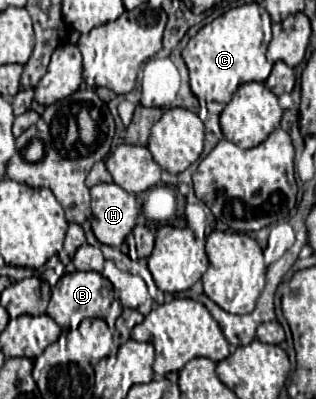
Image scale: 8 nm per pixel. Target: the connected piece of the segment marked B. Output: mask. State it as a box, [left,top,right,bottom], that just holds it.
[48,272,123,356]

